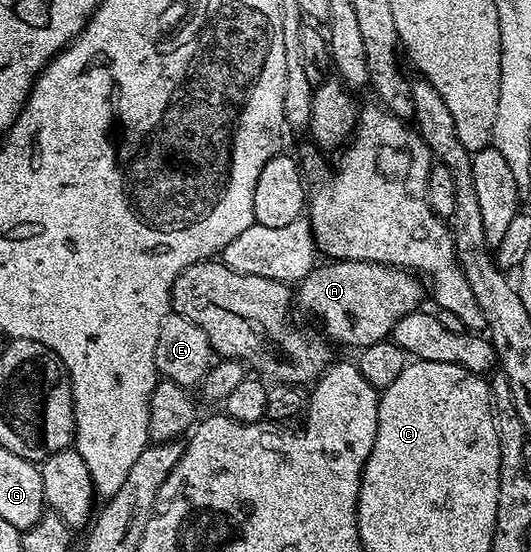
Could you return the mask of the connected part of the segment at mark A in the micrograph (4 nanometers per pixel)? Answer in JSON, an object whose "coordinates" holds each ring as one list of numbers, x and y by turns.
{"coordinates":[[335,260,325,263,317,265,299,282,296,298,297,301,299,298,304,309,319,316,325,330,342,344,354,345,358,350,374,345,393,333,396,322,400,322,404,314,412,314,423,307,422,284,414,277,417,275,413,271,363,260]]}

